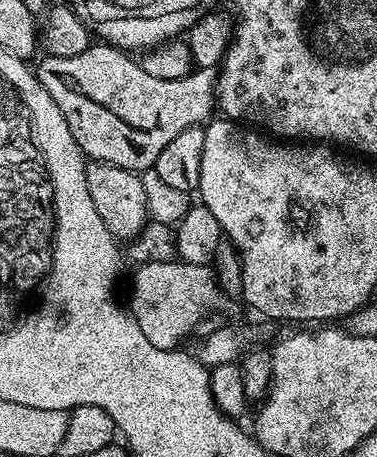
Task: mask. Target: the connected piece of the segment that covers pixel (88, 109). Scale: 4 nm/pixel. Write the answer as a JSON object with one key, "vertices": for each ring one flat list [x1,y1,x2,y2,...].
{"vertices":[[95,42,81,50,81,54,73,54,73,58,44,55,43,61,37,64,37,75,41,86,53,94,53,102,57,102,61,114,65,114,65,122,69,122,69,130,73,130,73,138,77,138,77,146,81,146,88,161,103,160,142,174,154,169,161,152,173,138,212,119,217,108,217,72,214,68,195,68,185,78,152,78,145,74,138,59,130,60,127,56,130,55,114,44]]}

